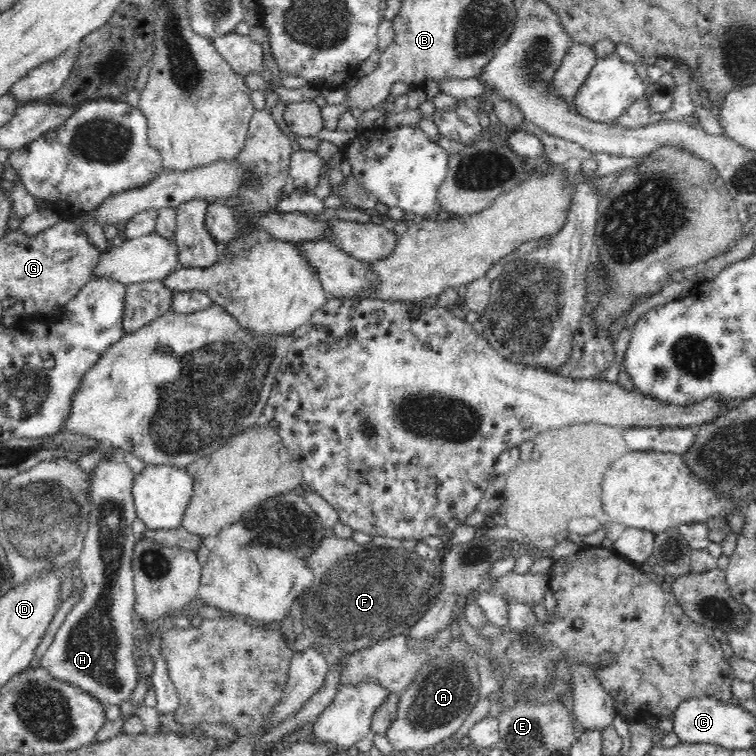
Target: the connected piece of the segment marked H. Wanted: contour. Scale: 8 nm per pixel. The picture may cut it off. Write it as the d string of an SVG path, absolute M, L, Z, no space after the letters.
M120 458L99 464L93 473L94 478L91 486L93 507L89 516L85 547L77 566L84 588L80 600L68 612L66 619L54 634L53 641L40 657L39 666L46 670L52 679L80 688L104 706L120 706L123 702L127 702L127 706L133 706L135 714L144 721L147 730L155 735L161 726L155 707L147 707L144 703L135 704L132 700L132 694L142 676L140 661L134 655L134 649L136 649L134 630L137 627L137 619L135 617L135 585L131 565L134 546L138 540L132 534L132 522L136 518L136 511L134 511L134 501L130 490L132 490L135 473Z

